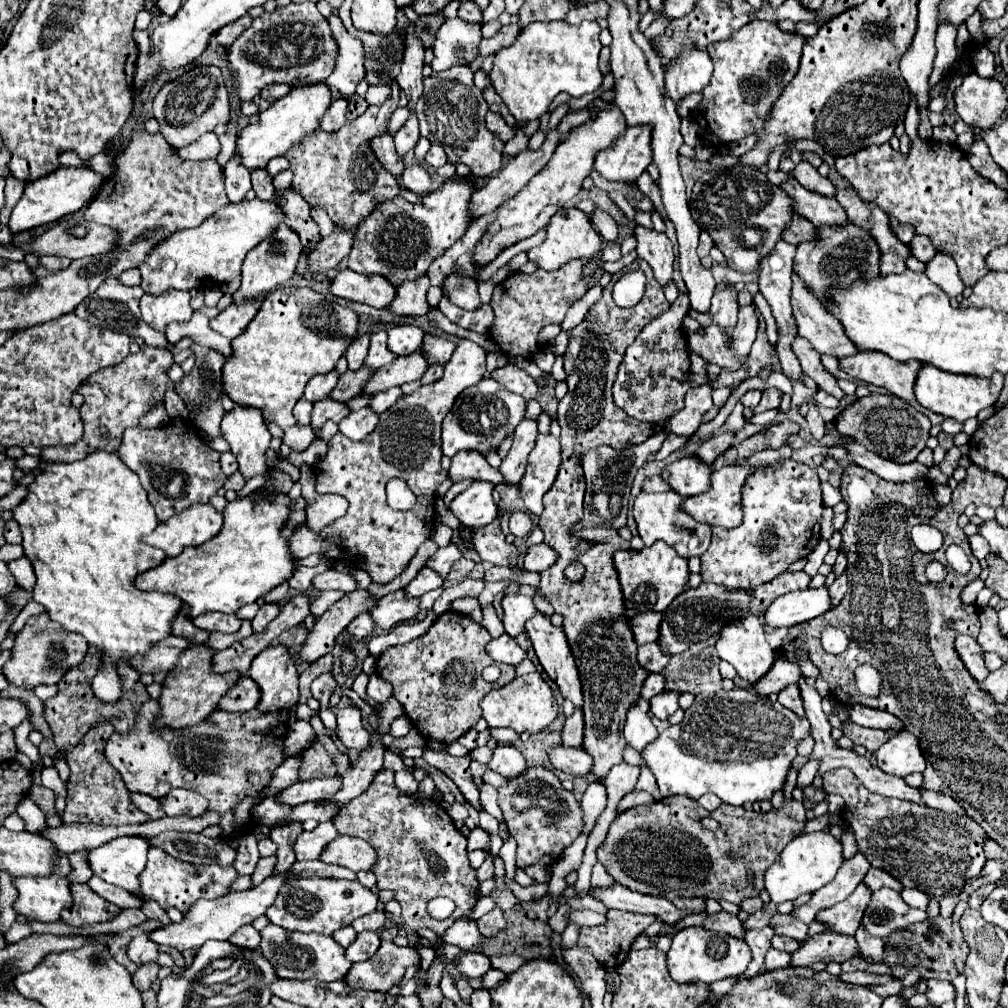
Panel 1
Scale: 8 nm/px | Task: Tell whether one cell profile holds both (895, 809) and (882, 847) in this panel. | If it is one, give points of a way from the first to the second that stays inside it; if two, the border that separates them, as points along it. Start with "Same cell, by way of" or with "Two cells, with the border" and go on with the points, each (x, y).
Same cell, by way of (892, 831), (882, 841)

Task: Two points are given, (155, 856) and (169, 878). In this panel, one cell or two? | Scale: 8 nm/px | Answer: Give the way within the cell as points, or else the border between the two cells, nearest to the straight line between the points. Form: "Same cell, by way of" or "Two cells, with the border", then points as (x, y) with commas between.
Same cell, by way of (159, 868)

